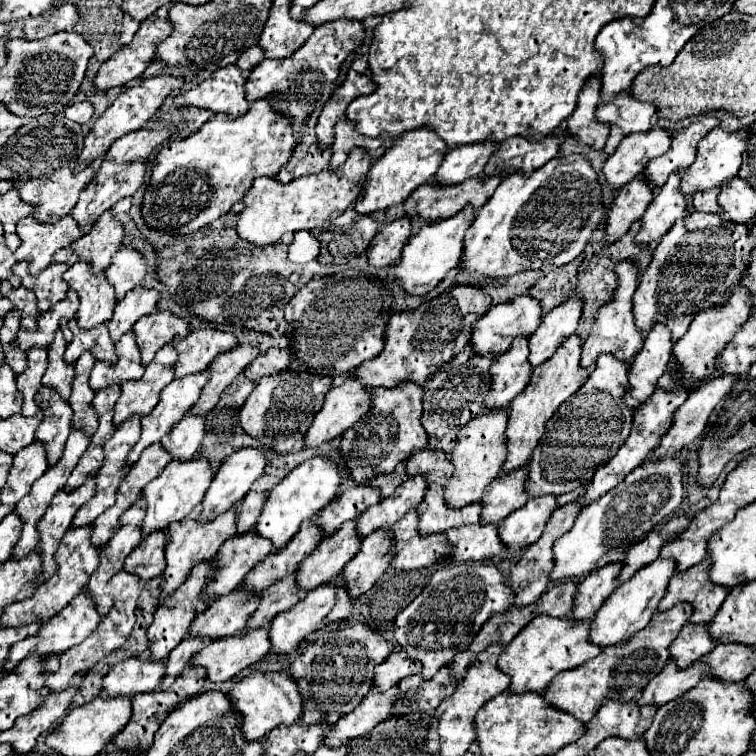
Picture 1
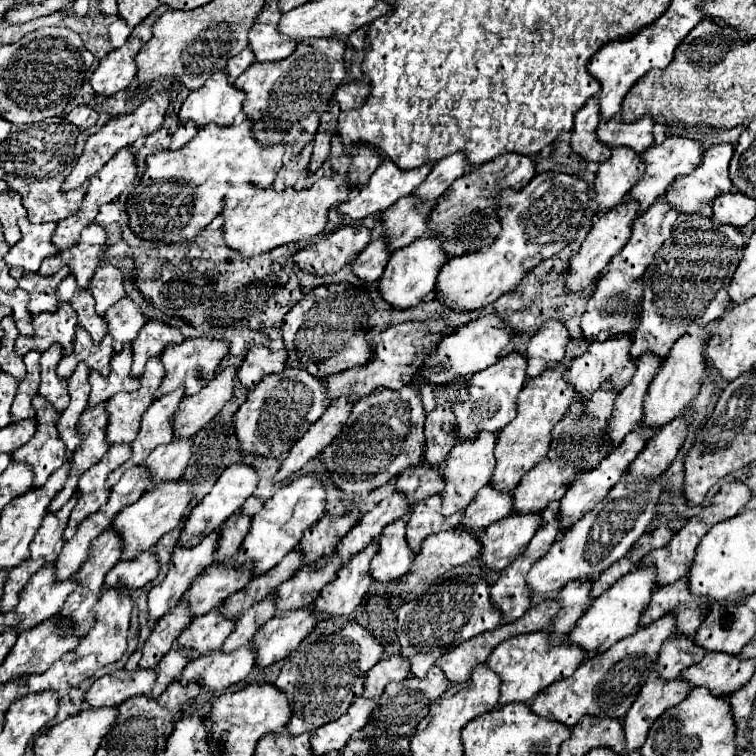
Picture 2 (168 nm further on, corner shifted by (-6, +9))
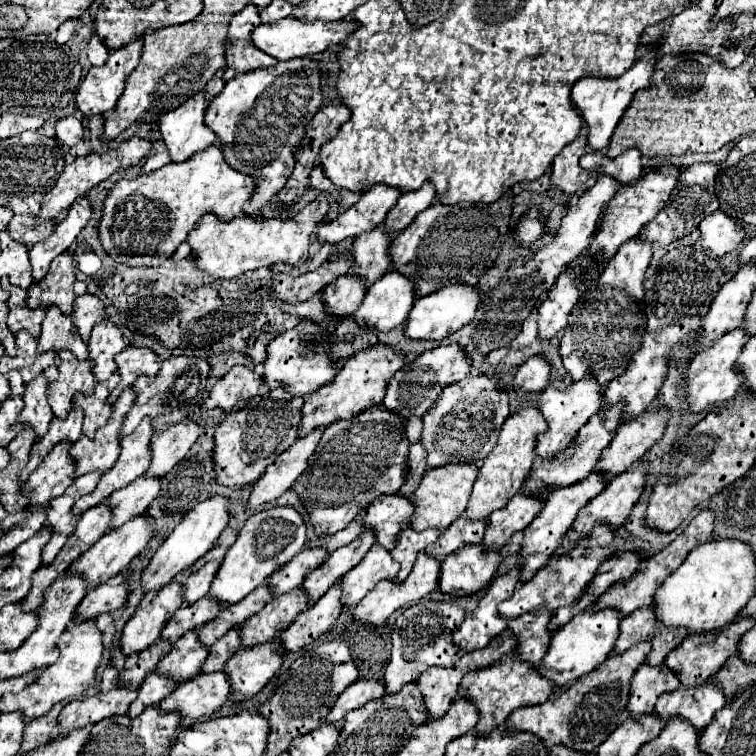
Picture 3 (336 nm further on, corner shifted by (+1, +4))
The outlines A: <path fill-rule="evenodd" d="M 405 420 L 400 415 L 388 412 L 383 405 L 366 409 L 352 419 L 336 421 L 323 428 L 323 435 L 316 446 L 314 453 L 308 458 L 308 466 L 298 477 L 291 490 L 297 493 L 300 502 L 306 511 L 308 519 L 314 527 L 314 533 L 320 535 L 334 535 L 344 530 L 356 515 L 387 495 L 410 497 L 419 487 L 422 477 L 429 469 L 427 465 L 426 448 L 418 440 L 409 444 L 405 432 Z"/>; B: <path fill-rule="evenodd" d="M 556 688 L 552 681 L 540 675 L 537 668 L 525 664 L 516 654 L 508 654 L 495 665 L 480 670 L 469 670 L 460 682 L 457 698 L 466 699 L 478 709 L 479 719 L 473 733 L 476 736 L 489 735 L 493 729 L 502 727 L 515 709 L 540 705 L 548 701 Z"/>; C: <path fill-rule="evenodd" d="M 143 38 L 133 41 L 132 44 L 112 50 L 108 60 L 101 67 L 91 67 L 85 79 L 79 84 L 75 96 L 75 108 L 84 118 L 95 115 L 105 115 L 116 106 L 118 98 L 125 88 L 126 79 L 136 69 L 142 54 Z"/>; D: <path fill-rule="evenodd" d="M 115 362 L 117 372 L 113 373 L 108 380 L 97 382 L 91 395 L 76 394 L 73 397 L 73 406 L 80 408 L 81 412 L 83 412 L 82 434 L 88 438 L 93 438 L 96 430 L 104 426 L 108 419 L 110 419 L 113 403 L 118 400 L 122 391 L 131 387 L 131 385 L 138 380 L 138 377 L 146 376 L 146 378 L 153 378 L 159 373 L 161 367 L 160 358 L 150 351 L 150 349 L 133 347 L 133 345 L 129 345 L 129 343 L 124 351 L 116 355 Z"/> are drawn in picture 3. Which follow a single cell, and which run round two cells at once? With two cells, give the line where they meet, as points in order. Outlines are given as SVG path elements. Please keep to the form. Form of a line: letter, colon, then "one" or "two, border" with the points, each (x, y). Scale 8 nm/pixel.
A: two, border (410, 444), (406, 459), (406, 476), (397, 494)
B: one
C: one
D: two, border (116, 372), (119, 374), (119, 382), (105, 399), (107, 403), (112, 404)

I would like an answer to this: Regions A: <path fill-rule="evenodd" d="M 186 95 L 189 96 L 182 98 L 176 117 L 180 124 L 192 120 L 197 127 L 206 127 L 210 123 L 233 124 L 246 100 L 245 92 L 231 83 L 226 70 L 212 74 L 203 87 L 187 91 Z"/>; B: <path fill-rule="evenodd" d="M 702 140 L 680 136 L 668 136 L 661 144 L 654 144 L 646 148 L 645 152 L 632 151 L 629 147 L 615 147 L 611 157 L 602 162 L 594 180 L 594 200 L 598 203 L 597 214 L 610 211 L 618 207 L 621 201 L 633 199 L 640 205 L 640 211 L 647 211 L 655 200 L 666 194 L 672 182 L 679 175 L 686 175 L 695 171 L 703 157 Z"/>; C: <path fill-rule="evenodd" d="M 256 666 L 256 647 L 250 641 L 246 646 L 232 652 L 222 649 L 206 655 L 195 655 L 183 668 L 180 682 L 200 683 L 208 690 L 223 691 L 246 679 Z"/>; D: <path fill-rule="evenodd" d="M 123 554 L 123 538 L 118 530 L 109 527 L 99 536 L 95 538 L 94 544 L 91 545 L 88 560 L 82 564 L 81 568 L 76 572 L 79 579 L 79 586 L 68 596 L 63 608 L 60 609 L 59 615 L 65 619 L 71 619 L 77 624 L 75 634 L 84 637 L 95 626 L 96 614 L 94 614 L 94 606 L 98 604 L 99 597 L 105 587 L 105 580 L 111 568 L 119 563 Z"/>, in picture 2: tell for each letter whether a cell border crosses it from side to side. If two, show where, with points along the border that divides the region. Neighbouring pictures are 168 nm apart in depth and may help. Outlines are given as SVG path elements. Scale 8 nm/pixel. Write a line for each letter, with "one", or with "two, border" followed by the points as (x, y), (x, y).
A: one
B: two, border (642, 153), (643, 173), (627, 192), (628, 197)
C: one
D: one

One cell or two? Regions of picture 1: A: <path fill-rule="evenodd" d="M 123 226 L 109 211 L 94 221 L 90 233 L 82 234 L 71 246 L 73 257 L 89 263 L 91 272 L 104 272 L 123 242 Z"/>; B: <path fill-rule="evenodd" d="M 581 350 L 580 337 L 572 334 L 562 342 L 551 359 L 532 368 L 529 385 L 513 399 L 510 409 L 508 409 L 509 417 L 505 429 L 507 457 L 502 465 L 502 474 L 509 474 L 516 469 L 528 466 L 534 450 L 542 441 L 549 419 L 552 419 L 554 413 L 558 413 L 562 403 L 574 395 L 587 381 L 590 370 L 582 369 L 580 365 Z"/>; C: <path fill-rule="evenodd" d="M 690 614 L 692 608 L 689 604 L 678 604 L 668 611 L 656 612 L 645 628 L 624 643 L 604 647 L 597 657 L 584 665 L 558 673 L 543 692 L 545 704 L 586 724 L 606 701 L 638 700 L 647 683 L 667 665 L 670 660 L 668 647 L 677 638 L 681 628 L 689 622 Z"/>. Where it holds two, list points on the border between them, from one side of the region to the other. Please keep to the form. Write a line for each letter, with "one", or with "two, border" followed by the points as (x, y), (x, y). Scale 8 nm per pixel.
A: one
B: one
C: one

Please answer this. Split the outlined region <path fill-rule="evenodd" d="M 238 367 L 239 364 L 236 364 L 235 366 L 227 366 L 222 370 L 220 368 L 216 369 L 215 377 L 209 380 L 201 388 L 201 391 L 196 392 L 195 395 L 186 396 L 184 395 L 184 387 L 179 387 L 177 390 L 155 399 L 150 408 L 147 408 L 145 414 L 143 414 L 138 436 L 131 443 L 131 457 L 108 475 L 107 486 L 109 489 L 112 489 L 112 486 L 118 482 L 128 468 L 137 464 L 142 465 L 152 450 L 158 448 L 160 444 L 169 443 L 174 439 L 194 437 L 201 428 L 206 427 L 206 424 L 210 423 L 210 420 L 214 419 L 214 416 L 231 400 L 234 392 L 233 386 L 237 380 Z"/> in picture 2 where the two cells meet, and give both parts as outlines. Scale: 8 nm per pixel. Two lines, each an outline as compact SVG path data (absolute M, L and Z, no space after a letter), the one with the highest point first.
M236 364L222 370L216 369L215 377L201 391L191 396L184 395L175 417L172 417L172 431L176 439L197 435L231 400L238 367L239 364Z
M179 387L177 390L155 399L150 408L147 408L143 414L138 436L131 443L131 457L108 475L107 486L109 489L112 489L112 486L118 482L128 468L137 464L142 465L152 450L158 448L160 444L166 444L176 439L174 431L172 431L172 417L175 417L183 397L184 387Z

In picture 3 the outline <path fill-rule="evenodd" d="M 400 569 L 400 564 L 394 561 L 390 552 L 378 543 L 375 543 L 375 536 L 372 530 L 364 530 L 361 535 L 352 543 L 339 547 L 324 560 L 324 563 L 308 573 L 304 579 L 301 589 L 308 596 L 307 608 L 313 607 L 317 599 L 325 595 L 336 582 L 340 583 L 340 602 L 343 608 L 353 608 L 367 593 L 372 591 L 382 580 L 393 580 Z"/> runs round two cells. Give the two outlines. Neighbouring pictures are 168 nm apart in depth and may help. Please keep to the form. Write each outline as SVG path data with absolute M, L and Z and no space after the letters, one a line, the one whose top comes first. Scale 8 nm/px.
M364 530L355 541L334 550L320 567L308 573L301 588L308 596L307 608L313 607L317 599L325 595L336 582L341 580L341 577L356 567L374 545L373 531Z
M375 543L362 561L339 581L343 608L356 606L380 581L393 580L399 569L400 564L392 559L390 552Z

